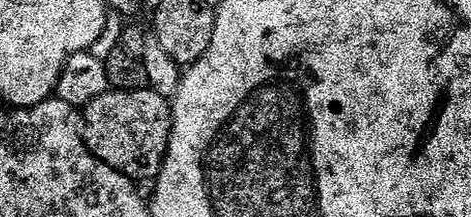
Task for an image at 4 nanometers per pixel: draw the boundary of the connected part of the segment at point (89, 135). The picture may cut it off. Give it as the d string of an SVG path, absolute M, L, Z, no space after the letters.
M108 88L82 106L81 132L87 150L109 167L142 183L159 174L171 130L168 98L149 88Z

